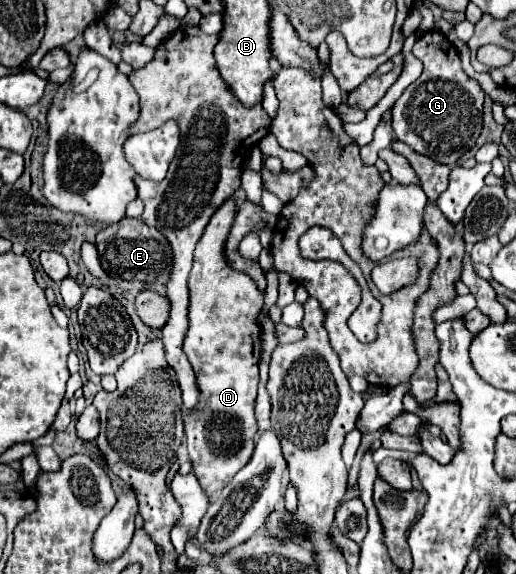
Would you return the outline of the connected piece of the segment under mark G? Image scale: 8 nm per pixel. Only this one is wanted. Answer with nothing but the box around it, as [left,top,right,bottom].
[392,31,486,167]

